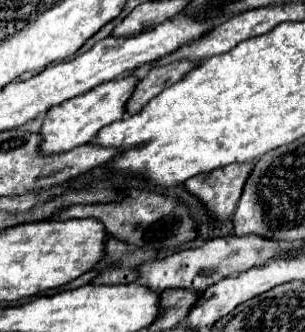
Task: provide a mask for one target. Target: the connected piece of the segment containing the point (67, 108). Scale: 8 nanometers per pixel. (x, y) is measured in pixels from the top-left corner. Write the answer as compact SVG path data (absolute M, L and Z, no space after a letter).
M122 76L118 80L104 82L80 96L70 98L68 102L62 102L62 104L50 108L44 118L42 130L40 130L40 136L42 136L40 152L56 154L56 152L72 150L80 144L90 142L100 128L124 118L126 116L126 100L134 94L134 84L138 84L138 76Z

